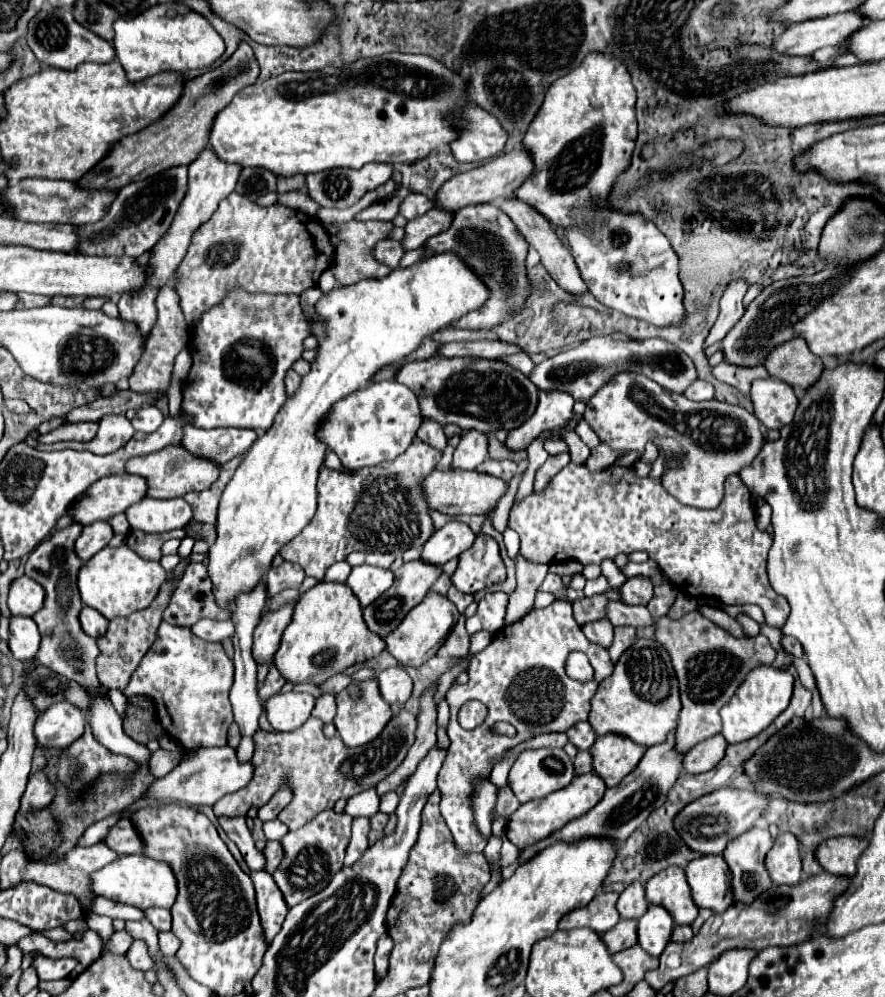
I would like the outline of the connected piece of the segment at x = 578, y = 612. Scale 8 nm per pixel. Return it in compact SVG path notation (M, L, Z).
M595 595L591 599L577 599L573 601L573 613L575 613L575 619L579 625L587 625L587 623L593 623L593 621L599 621L599 619L605 619L605 609L607 609L607 595Z

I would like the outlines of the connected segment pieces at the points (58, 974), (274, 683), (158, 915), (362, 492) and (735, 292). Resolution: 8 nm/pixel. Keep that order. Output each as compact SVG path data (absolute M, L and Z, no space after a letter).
M37 955L31 963L37 971L39 981L55 981L55 979L65 979L69 973L75 969L77 959L65 957L65 959L49 959L45 955Z
M273 665L273 667L269 667L269 675L267 675L267 679L265 679L265 683L263 683L263 687L259 689L259 697L261 697L261 701L265 701L265 699L269 699L271 695L275 695L275 693L279 693L281 691L281 687L287 683L287 679L279 673L279 669Z
M151 907L151 909L145 909L145 917L153 923L153 927L157 931L171 931L171 915L169 915L169 909Z
M415 437L409 449L397 459L385 461L371 469L359 469L351 477L323 467L317 481L317 513L311 519L309 527L305 527L305 531L297 539L293 539L289 547L283 547L279 555L289 563L301 565L305 575L323 581L325 571L333 563L345 561L351 551L401 553L407 551L409 547L423 547L423 543L433 533L433 521L429 517L429 509L425 507L425 501L421 499L421 491L417 491L417 479L421 479L421 475L429 475L429 471L433 471L437 461L441 459L441 451L424 444L419 441L419 437Z
M733 281L727 291L723 293L721 297L721 313L719 313L719 319L716 320L715 325L711 328L708 337L705 340L704 347L708 347L726 336L733 325L741 319L741 315L745 313L745 307L743 307L743 297L747 293L747 283L741 283L741 281Z

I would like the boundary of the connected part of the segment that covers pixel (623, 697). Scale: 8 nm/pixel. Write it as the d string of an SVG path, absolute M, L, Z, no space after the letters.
M641 637L621 655L621 659L615 663L613 675L607 677L597 689L595 697L591 699L589 723L595 735L625 735L639 745L651 747L663 743L677 727L679 711L679 683L669 653L655 639Z

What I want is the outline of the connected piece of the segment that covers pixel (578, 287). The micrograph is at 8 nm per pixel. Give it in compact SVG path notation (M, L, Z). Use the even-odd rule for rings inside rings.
M507 199L507 201L503 201L501 209L513 219L513 223L515 223L517 229L521 231L521 235L527 239L527 243L533 245L533 247L539 251L541 263L545 265L547 273L559 283L559 287L563 287L565 291L569 291L569 293L573 293L573 295L583 295L583 293L587 293L587 287L585 287L585 283L583 283L583 279L581 279L581 275L579 275L579 271L577 271L577 265L573 263L573 255L571 255L569 247L557 237L553 225L551 225L543 215L539 215L535 209L531 209L529 205L525 205L525 203L517 201L517 199Z

